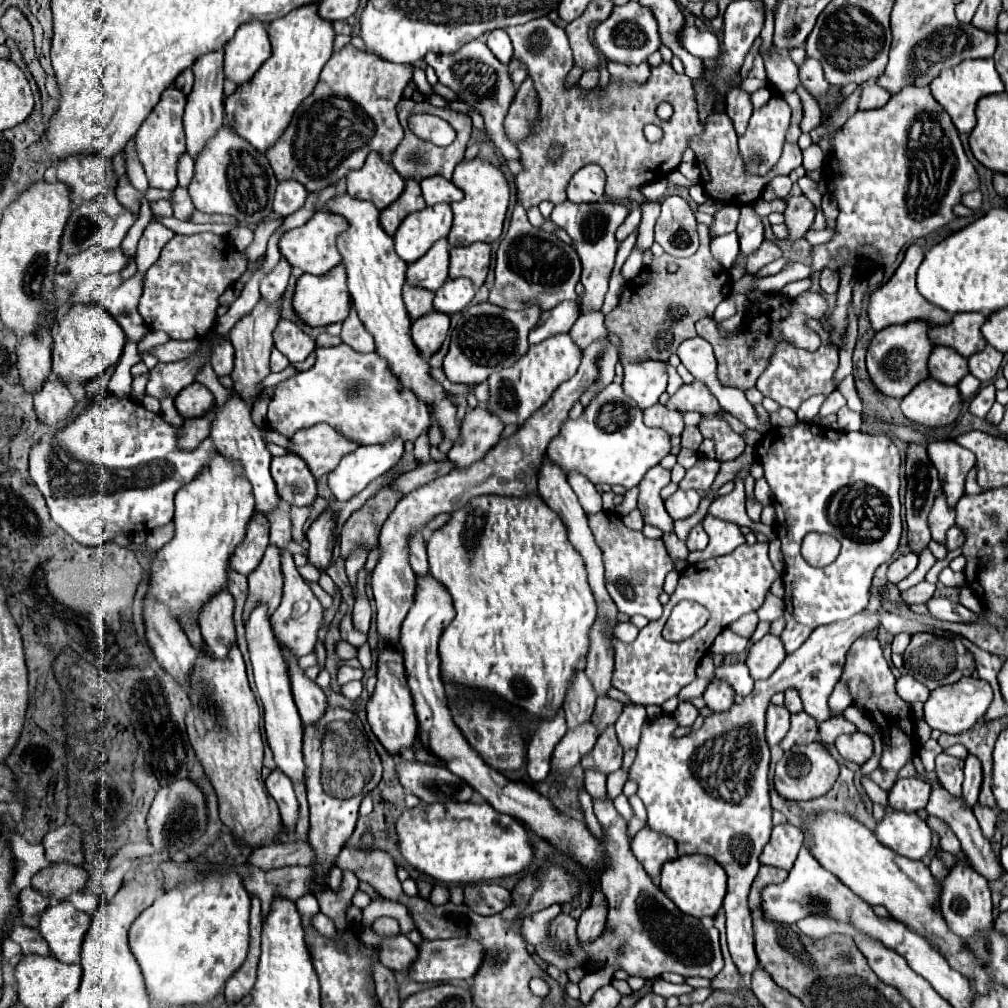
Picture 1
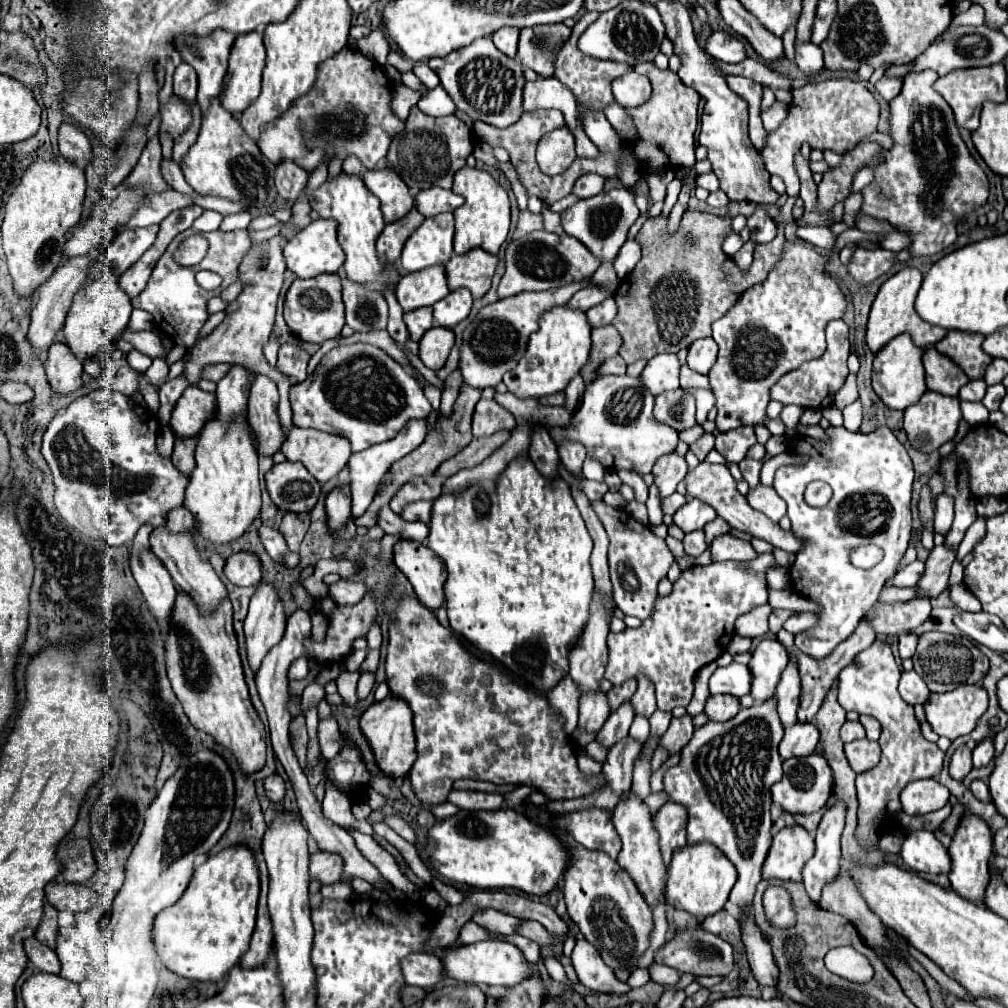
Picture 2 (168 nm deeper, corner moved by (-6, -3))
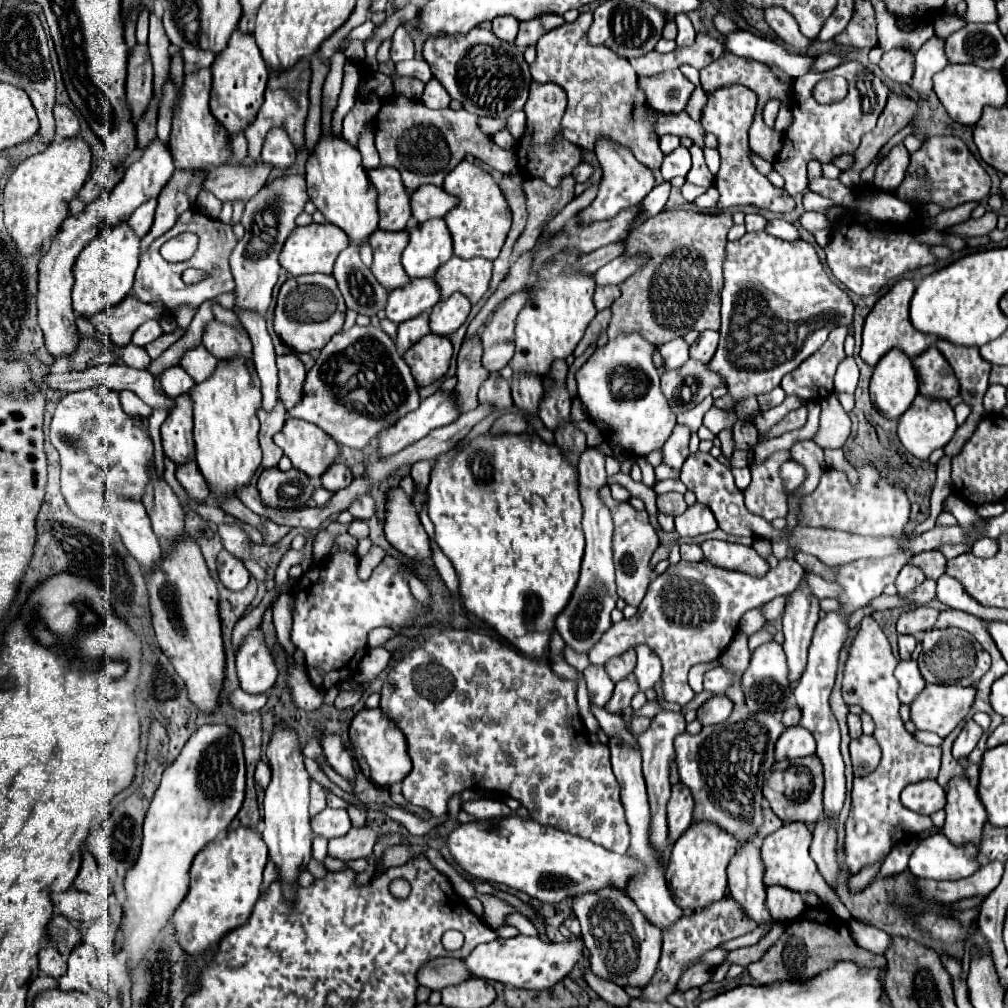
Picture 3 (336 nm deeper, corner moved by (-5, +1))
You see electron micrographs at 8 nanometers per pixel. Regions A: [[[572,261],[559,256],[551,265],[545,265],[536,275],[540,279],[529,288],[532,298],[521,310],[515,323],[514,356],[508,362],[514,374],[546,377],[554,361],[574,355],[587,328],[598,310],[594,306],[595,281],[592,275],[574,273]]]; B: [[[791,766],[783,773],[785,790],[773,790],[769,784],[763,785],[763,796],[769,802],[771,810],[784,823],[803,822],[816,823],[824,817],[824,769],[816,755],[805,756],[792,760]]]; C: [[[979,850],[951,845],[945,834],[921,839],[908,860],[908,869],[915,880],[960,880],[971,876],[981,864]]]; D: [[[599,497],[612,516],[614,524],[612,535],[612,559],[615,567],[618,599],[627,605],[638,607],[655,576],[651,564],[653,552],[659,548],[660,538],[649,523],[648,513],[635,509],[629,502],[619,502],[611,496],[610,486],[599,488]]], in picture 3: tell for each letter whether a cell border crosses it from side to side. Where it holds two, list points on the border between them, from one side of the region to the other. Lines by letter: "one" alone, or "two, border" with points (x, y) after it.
A: one
B: one
C: one
D: one

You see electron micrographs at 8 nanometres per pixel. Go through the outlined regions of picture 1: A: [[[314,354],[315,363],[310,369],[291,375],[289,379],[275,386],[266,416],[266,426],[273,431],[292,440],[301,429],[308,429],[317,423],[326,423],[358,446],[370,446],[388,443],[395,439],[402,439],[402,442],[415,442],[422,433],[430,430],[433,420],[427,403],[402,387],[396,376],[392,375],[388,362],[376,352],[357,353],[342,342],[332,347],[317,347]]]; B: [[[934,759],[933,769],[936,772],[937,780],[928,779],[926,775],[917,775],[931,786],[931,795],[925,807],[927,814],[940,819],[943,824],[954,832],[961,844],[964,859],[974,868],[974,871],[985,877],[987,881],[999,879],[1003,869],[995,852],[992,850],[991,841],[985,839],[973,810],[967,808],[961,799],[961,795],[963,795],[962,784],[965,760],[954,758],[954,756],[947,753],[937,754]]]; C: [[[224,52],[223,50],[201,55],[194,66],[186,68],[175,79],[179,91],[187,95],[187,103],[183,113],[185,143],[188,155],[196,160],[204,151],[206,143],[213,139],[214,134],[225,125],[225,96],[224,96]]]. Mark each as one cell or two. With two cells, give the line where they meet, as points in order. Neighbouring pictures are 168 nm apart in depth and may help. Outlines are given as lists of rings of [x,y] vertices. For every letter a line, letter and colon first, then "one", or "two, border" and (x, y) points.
A: one
B: two, border (937, 779), (951, 796), (960, 798)
C: two, border (191, 67), (193, 84), (187, 96)

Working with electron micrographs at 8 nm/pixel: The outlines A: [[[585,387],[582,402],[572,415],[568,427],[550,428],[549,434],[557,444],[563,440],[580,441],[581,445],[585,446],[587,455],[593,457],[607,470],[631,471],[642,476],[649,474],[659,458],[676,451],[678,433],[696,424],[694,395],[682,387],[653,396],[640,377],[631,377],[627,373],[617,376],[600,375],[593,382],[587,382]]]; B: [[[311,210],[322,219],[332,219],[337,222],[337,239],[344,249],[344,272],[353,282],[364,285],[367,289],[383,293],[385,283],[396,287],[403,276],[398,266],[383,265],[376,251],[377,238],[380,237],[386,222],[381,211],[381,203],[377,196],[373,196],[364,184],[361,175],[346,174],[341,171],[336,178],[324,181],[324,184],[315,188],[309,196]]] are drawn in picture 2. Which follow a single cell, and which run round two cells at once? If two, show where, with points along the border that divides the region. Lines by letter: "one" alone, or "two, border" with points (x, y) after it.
A: two, border (655, 396), (652, 408), (654, 417), (670, 425), (678, 432)
B: one

